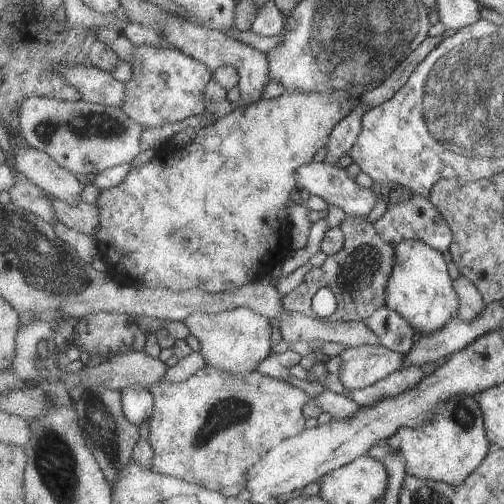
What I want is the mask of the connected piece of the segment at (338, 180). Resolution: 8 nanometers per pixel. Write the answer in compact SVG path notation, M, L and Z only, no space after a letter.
M313 162L305 164L298 169L296 173L298 189L307 190L310 194L320 196L328 204L333 204L341 208L346 215L367 216L373 212L379 194L373 192L373 188L364 188L355 182L355 178L351 178L347 174L345 168L339 166L339 162L331 164L331 162Z

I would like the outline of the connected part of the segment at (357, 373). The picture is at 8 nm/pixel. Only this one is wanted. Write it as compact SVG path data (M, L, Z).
M361 345L345 347L340 356L343 358L341 383L346 389L359 390L397 372L408 354L399 354L385 345Z

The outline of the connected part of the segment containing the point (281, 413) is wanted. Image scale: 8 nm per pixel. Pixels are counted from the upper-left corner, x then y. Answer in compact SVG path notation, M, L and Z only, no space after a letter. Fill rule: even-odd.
M208 365L201 371L198 371L194 376L191 376L188 380L171 383L170 381L160 381L157 385L150 387L152 394L154 395L155 407L154 415L151 416L149 420L150 424L150 442L153 446L155 457L152 461L152 470L155 473L160 473L161 475L170 475L171 477L178 477L180 480L196 483L197 485L202 485L204 488L210 489L211 491L216 491L222 493L225 497L237 497L239 494L246 490L246 473L256 464L259 460L262 460L273 448L278 447L285 440L290 440L292 437L299 436L300 433L307 430L307 416L305 416L304 408L307 402L311 400L317 400L317 404L322 407L323 412L328 412L332 419L334 420L349 420L353 418L357 412L359 412L360 406L353 400L349 398L344 398L342 395L338 395L329 391L325 388L323 393L317 398L313 399L305 390L301 388L295 388L287 382L271 378L271 376L263 376L259 372L252 371L247 373L231 373L230 371L225 371L212 365Z

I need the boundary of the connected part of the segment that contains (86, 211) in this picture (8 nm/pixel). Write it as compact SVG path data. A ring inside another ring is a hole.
M54 199L54 210L60 222L68 228L95 237L102 226L102 213L95 204L71 205Z

